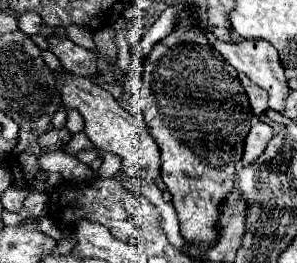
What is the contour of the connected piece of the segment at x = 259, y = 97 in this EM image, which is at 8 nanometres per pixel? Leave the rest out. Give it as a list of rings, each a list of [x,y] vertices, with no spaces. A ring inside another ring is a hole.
[[[239,74],[239,80],[241,80],[241,84],[243,84],[243,88],[245,88],[247,96],[249,96],[253,114],[255,114],[255,116],[261,116],[261,114],[267,110],[267,94],[265,94],[265,90],[259,90],[259,88],[257,88],[247,76],[243,76],[243,74]]]

